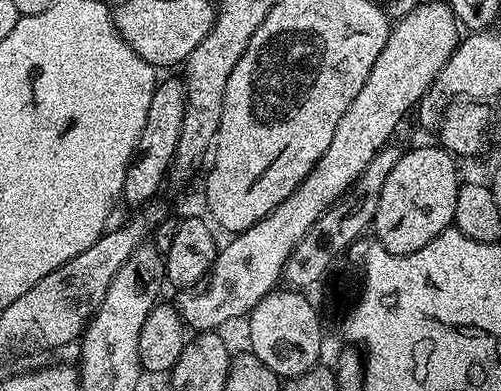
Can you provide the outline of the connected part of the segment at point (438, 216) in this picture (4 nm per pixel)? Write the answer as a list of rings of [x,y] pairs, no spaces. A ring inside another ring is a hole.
[[[433,144],[403,152],[396,167],[388,171],[388,179],[384,179],[384,191],[380,191],[380,207],[376,207],[372,233],[392,255],[420,251],[420,247],[428,247],[436,235],[453,226],[460,184],[459,162],[441,144]]]

